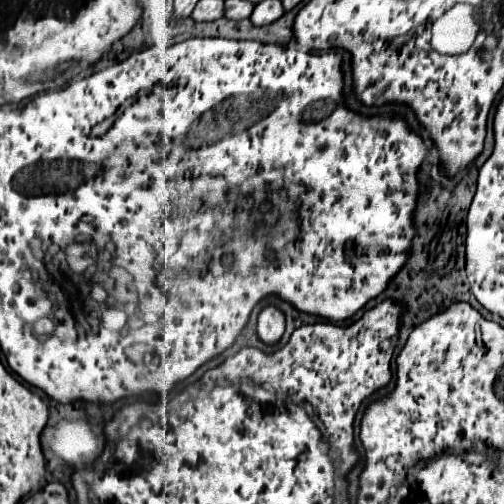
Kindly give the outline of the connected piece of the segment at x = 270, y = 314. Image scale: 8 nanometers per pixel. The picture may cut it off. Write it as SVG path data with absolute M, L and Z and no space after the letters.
M267 305L259 317L257 317L257 333L259 339L267 345L273 345L281 339L285 331L285 315L281 309L277 309L275 305Z

